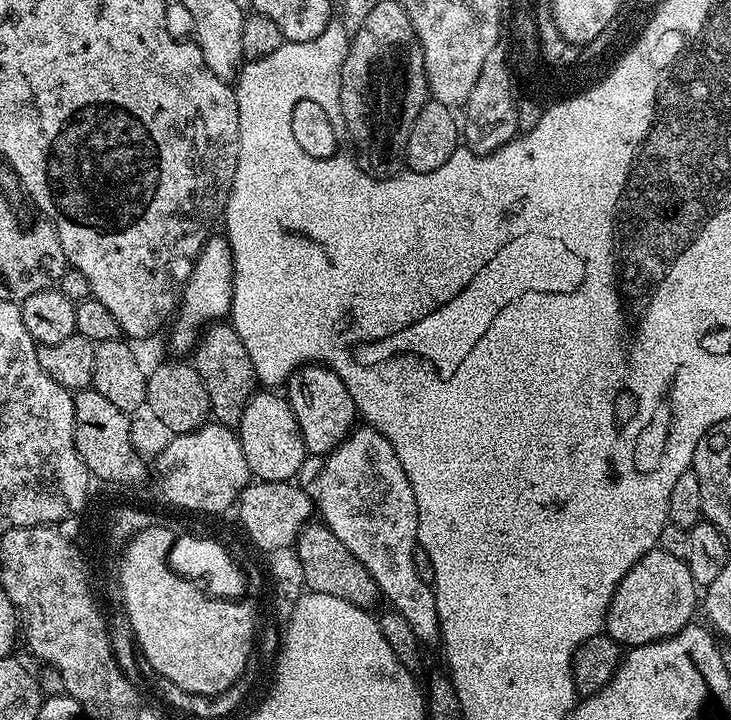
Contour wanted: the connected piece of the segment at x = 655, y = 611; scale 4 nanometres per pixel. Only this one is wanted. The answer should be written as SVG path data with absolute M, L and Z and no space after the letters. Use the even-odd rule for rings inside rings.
M657 546L634 562L616 587L608 615L604 617L604 628L607 636L621 646L649 644L678 634L678 630L693 623L696 610L698 612L698 585L687 563Z

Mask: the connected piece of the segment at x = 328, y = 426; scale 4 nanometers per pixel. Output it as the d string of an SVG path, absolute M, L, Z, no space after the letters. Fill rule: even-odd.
M312 362L307 366L301 366L288 377L286 381L287 399L292 406L292 412L296 415L296 421L300 423L300 433L305 441L332 440L339 442L348 435L357 419L358 411L351 394L346 390L342 378L333 372L331 368Z

